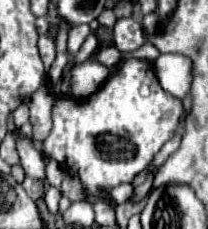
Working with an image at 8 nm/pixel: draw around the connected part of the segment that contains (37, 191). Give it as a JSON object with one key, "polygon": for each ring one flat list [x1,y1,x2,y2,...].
{"polygon":[[25,176,23,188,25,188,25,192,27,192,33,200,39,200,39,198,43,196,43,182,37,182,37,180,29,178,29,176]]}

